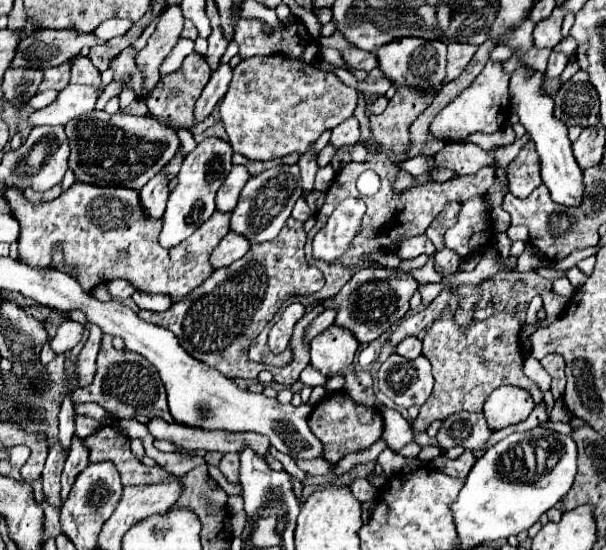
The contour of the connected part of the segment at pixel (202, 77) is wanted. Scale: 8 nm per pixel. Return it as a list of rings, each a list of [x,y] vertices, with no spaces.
[[[188,54],[186,60],[182,62],[180,70],[172,72],[168,76],[162,76],[160,84],[146,98],[148,112],[152,116],[168,120],[174,126],[188,126],[188,128],[192,128],[194,126],[194,104],[200,98],[200,94],[202,94],[202,90],[204,90],[208,80],[210,80],[210,66],[206,64],[206,60],[202,56],[198,56],[198,54]]]

